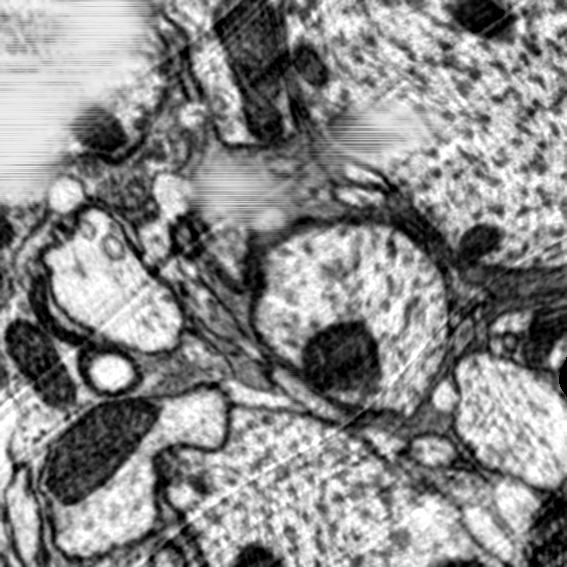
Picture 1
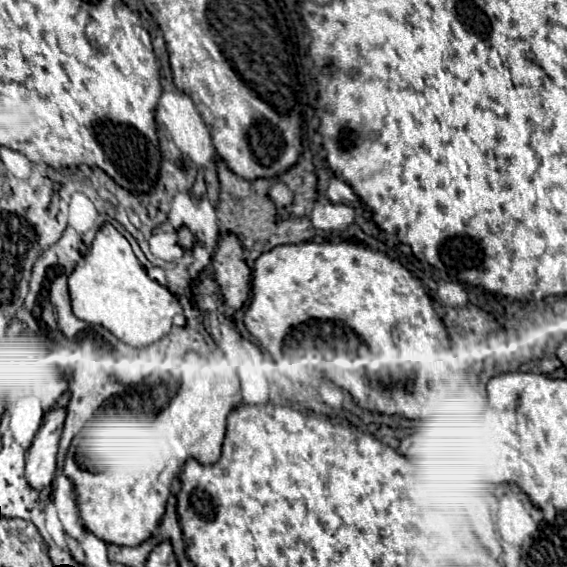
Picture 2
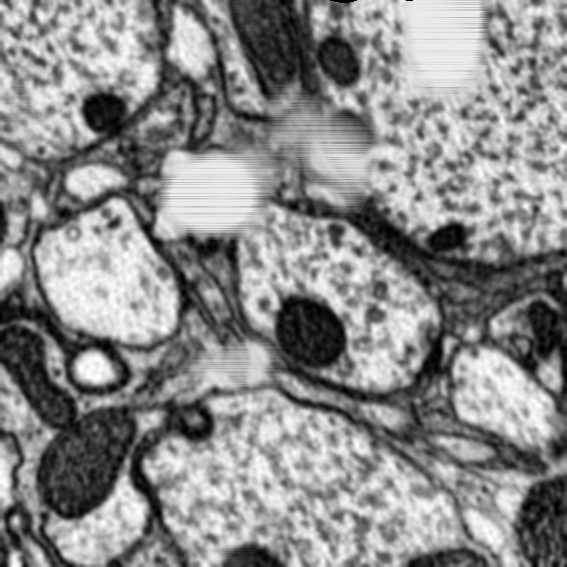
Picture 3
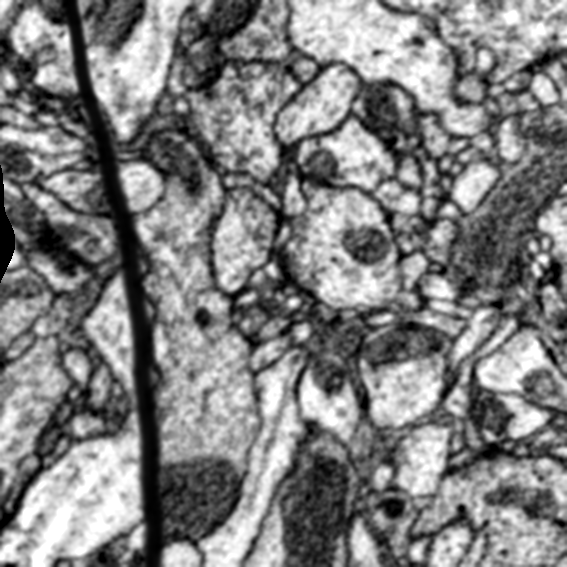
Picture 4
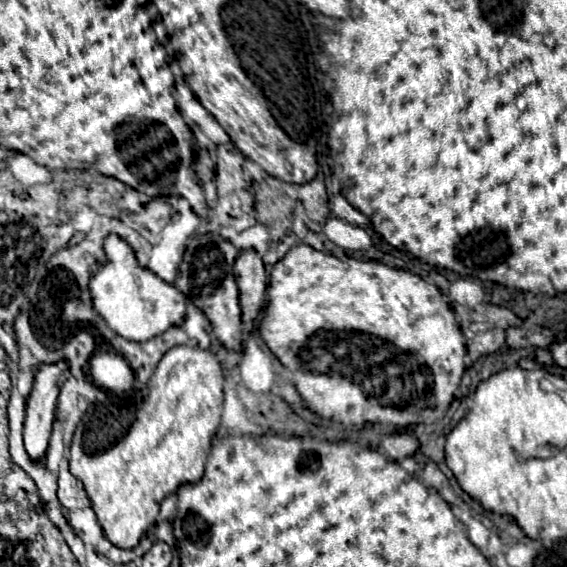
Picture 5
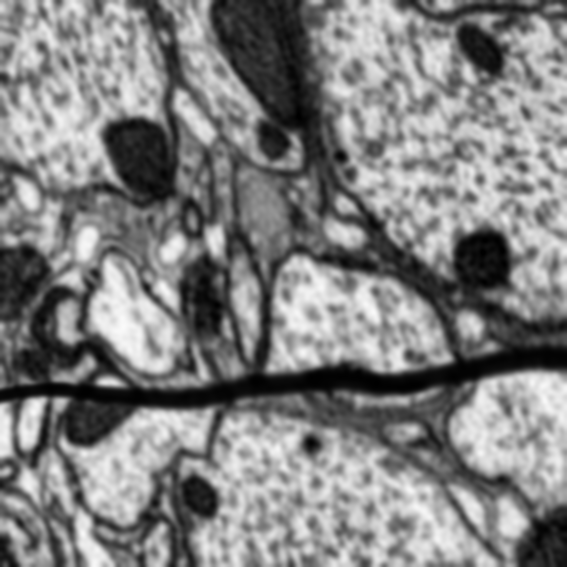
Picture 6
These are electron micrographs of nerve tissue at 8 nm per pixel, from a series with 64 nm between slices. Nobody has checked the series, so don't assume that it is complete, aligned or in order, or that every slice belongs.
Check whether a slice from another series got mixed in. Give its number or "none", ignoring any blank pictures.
4

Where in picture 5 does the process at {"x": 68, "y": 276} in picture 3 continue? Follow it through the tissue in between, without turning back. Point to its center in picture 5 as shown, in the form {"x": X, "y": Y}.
{"x": 141, "y": 309}

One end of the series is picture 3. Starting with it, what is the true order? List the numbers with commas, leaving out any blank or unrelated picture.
3, 1, 2, 6, 5

